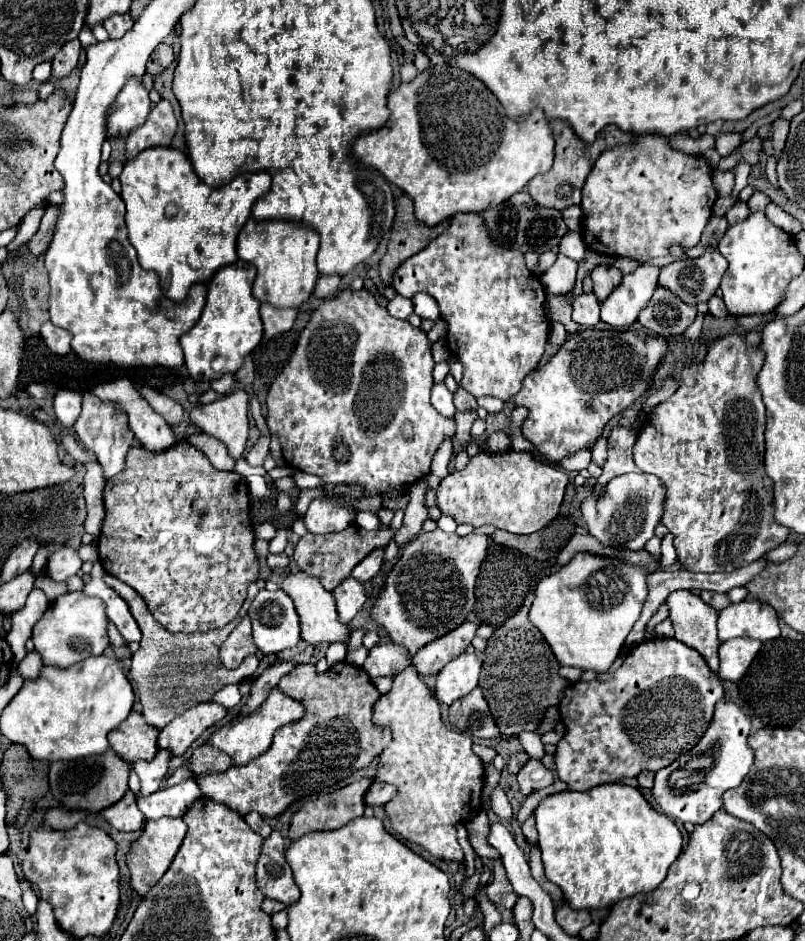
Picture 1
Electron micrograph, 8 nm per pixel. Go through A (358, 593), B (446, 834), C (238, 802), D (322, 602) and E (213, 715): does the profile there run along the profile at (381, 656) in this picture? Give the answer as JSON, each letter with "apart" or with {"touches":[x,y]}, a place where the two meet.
{"A":"apart","B":{"touches":[401,671]},"C":{"touches":[367,674]},"D":"apart","E":"apart"}

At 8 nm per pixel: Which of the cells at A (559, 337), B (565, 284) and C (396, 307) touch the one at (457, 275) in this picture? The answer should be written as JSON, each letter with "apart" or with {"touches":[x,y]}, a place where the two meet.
{"A":{"touches":[548,332]},"B":{"touches":[542,284]},"C":{"touches":[404,296]}}

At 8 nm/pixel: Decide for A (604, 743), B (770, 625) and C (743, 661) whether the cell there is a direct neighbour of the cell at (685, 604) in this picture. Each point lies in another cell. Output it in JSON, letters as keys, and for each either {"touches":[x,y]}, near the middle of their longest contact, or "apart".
{"A":{"touches":[698,653]},"B":{"touches":[716,628]},"C":{"touches":[718,658]}}

